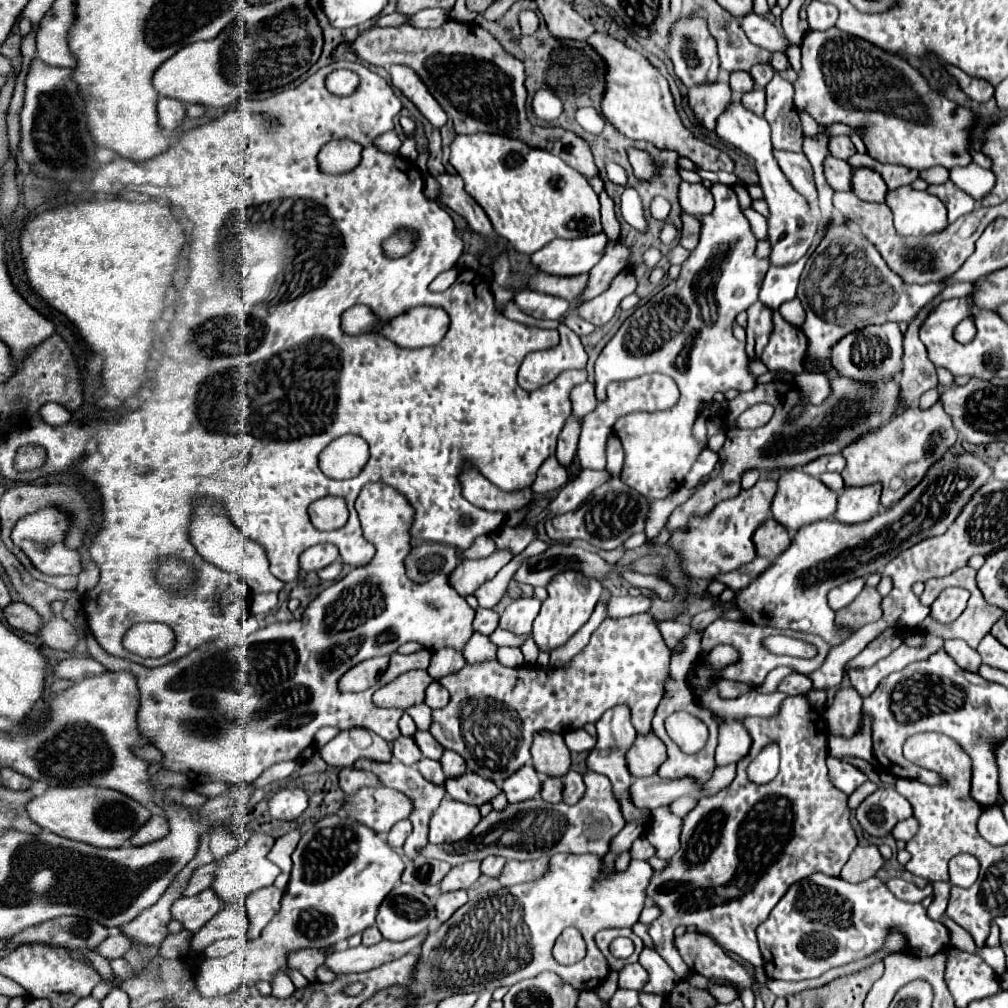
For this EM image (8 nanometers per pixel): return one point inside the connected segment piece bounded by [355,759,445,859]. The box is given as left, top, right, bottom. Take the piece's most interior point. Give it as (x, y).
(425, 796)

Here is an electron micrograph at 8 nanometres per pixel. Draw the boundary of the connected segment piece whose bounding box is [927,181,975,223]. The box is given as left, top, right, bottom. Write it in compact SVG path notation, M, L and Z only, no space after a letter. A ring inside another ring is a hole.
M945 181L941 185L929 185L927 193L937 195L945 203L945 207L949 211L949 215L947 215L949 223L953 223L961 215L967 215L975 209L975 199L971 195L967 195L963 189L955 187L951 181Z

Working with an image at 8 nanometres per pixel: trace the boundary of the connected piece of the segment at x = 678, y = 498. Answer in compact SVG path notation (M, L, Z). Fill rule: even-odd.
M679 487L673 495L665 497L665 499L653 499L649 501L649 511L647 511L647 525L645 525L645 533L647 533L647 539L653 539L659 535L659 531L665 527L671 511L675 507L679 507L685 499L689 499L689 495L693 495L693 491L685 489L685 487Z

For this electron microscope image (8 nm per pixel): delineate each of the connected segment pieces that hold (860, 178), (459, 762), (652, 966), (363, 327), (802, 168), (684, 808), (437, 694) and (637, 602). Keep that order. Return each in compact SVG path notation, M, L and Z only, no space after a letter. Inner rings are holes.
M855 167L853 169L851 187L853 187L853 193L863 201L869 201L869 203L883 203L885 201L887 185L881 179L881 175L869 167Z
M443 751L443 757L441 757L441 765L443 765L443 771L447 777L457 777L457 775L463 775L467 773L469 769L465 767L465 759L461 755L457 755L455 751Z
M645 947L643 953L639 955L639 963L649 973L649 981L641 989L643 993L653 993L653 995L667 997L671 993L671 989L679 983L679 977L675 975L675 971L661 959L661 955L657 951Z
M365 305L351 307L351 311L347 311L343 317L343 331L345 333L365 333L373 325L377 325L377 319L371 313L371 309L367 309Z
M775 151L775 159L779 161L781 171L785 173L787 181L803 195L809 203L817 201L817 187L813 181L813 169L809 159L803 153L789 153L789 151Z
M681 797L681 799L675 799L671 805L669 805L669 809L671 809L671 813L673 815L677 815L677 817L685 817L693 807L695 807L695 799L693 797Z
M431 681L429 687L425 689L425 703L431 709L445 707L445 703L449 703L449 691L445 691L445 687L439 681Z
M645 595L639 597L611 597L609 599L609 617L631 617L651 609L651 599Z

